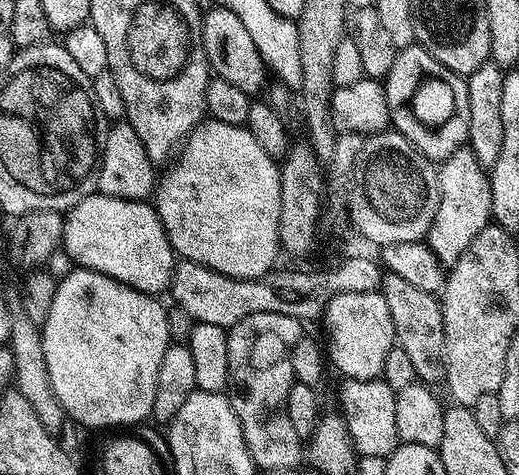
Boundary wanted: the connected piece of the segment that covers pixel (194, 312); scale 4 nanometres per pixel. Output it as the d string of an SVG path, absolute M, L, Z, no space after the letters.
M180 260L173 267L170 296L176 299L177 306L189 316L190 321L209 323L227 330L250 314L263 314L266 311L284 314L290 303L283 291L272 295L268 288L261 287L259 280L230 278L189 260Z

